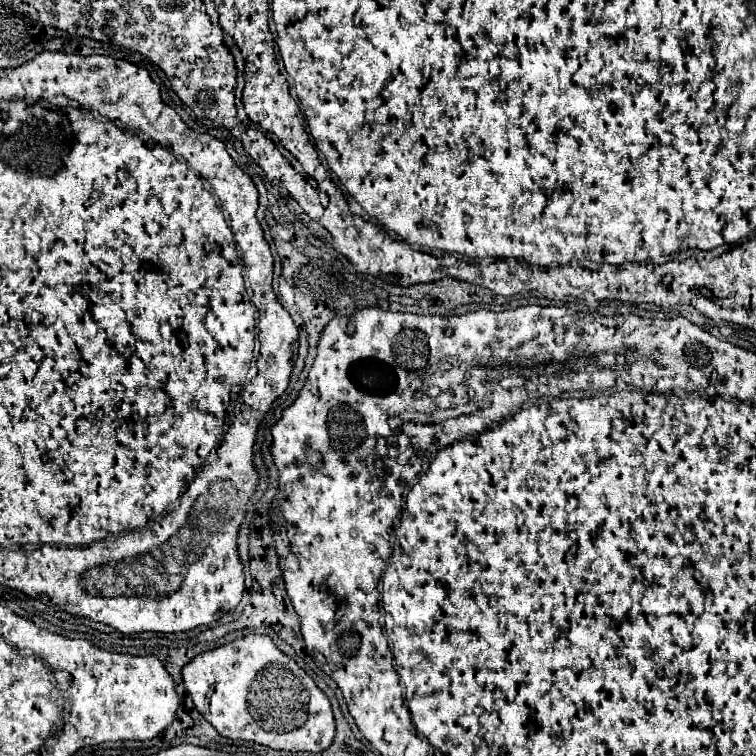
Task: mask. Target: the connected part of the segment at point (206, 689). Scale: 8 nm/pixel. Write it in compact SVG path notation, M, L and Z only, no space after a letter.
M248 634L216 650L204 652L188 662L182 670L186 692L196 710L204 710L204 718L230 740L248 740L272 750L288 752L324 752L336 734L336 722L328 696L314 684L314 680L286 654L282 654L270 636Z

